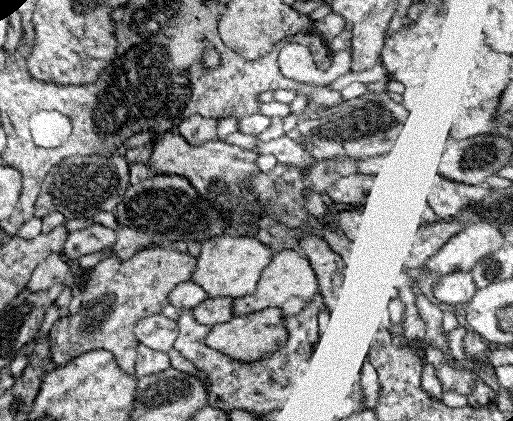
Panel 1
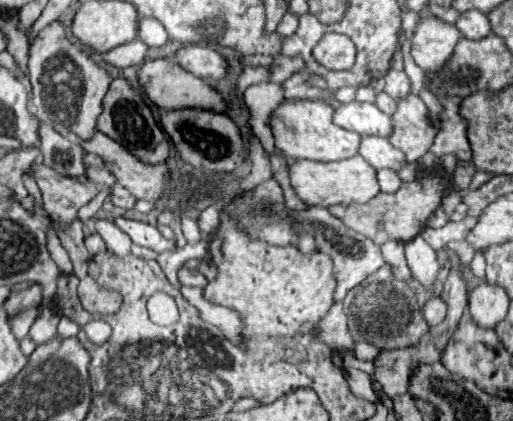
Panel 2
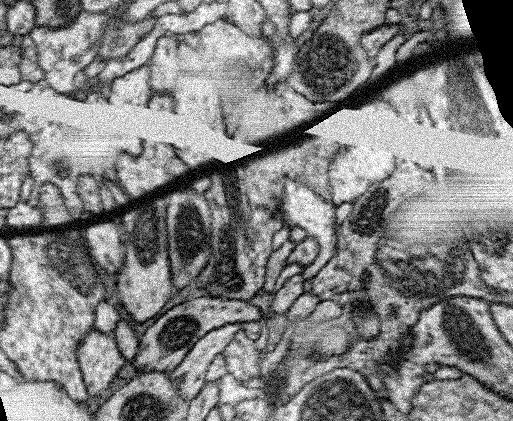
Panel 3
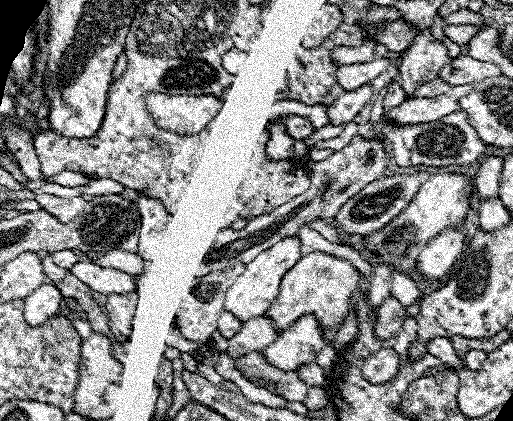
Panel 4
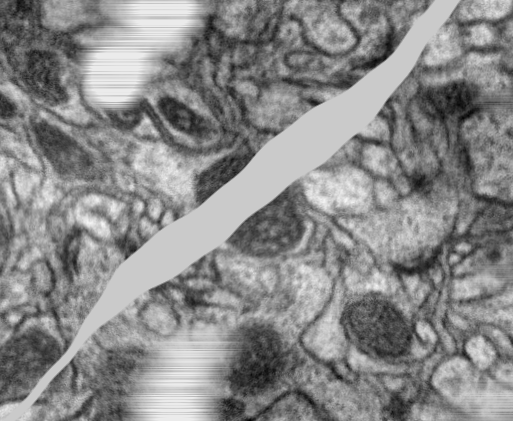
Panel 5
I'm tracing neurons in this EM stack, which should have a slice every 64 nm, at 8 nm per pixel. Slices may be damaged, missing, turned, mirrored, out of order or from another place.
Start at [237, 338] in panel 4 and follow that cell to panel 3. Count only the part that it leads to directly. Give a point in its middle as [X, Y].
[165, 65]

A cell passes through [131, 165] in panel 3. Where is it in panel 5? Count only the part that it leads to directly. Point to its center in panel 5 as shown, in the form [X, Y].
[278, 109]

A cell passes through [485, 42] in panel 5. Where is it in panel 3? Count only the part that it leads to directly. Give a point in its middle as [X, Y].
[21, 17]

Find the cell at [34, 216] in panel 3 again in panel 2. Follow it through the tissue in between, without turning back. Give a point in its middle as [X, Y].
[289, 27]

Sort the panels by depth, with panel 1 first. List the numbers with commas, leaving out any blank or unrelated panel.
1, 5, 2, 4, 3

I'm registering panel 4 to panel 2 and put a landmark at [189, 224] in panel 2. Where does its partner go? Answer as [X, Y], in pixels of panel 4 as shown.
[330, 154]

